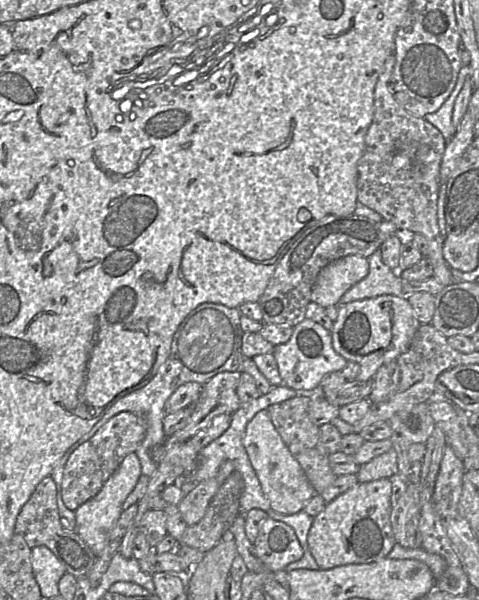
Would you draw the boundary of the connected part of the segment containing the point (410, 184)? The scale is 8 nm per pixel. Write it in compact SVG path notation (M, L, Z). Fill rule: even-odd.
M392 53L386 59L382 73L379 75L374 91L374 117L365 135L365 152L358 162L357 201L378 212L384 220L393 222L399 234L420 233L429 242L428 258L431 260L433 276L444 286L456 282L452 267L443 256L444 238L438 226L438 197L440 191L440 166L446 148L442 133L423 117L415 117L408 113L394 98L392 74L396 58ZM399 151L408 151L412 157L409 169L398 170L392 166L392 160Z

